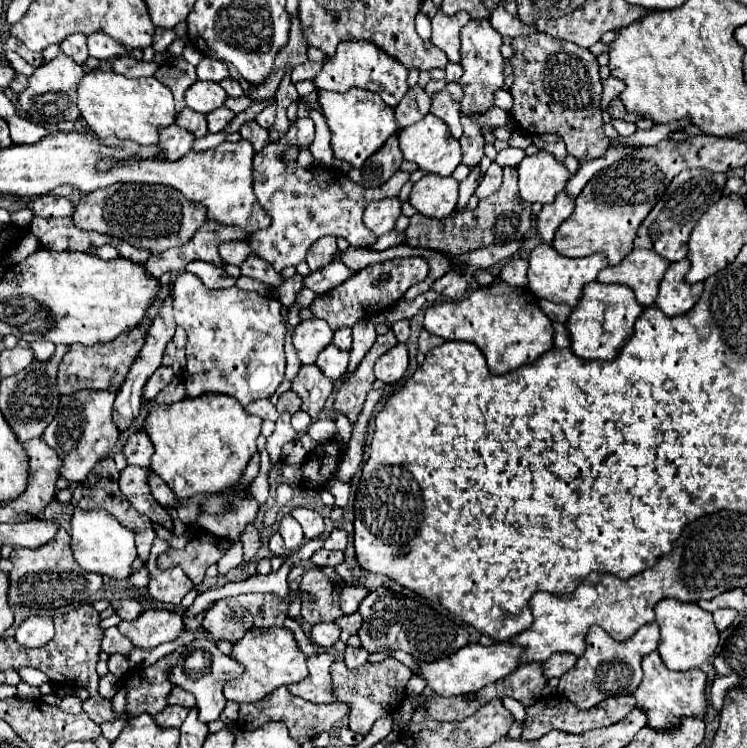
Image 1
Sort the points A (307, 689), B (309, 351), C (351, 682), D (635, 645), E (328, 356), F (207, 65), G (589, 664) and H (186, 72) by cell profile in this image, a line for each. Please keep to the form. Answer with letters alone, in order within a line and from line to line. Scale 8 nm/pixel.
A
B
C
D G
E
F
H

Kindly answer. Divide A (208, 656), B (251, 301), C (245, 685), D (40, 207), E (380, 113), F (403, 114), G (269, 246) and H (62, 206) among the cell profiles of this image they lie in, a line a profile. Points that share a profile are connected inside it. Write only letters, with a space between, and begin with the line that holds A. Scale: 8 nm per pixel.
A
B
C
D H
E
F
G

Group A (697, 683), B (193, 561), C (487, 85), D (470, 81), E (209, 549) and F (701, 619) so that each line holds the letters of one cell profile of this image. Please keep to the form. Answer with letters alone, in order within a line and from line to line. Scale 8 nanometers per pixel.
A
B E
C D
F

